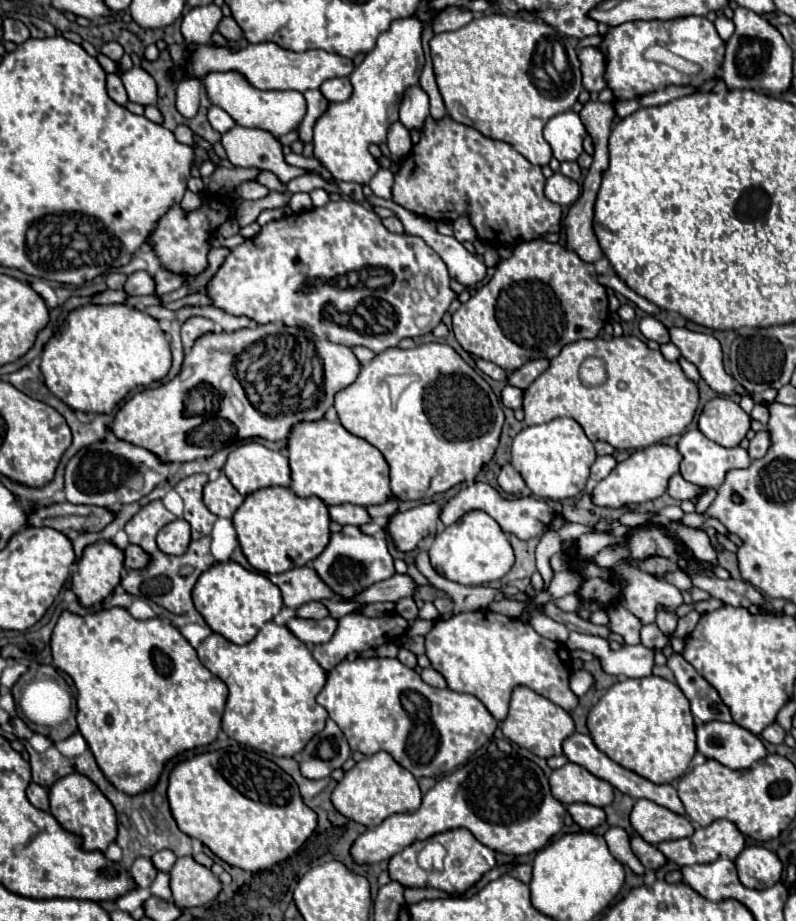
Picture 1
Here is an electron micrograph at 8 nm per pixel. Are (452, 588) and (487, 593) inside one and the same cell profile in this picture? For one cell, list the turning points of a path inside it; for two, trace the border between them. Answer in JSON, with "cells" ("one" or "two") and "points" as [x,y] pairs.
{"cells":"one","points":[[469,590]]}

